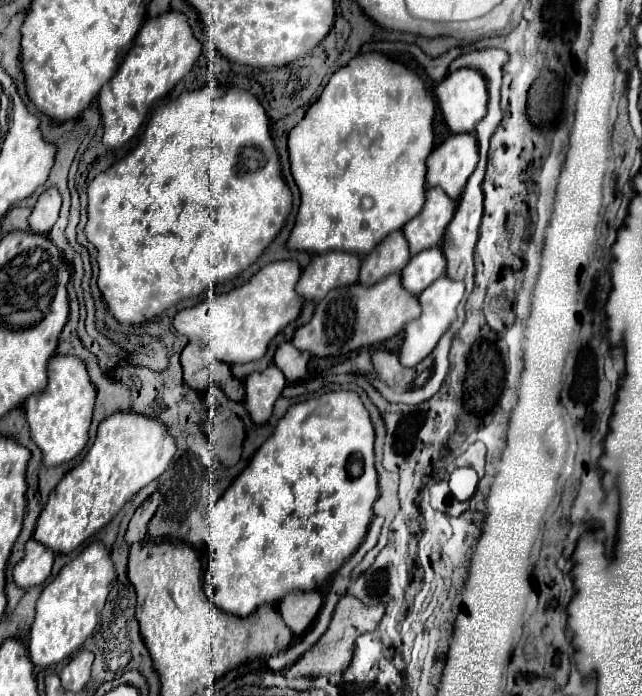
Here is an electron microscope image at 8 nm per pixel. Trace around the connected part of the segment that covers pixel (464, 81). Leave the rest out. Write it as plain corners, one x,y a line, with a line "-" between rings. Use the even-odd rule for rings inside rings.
473,68
449,72
435,94
441,116
453,134
475,132
477,122
487,114
487,84
483,74

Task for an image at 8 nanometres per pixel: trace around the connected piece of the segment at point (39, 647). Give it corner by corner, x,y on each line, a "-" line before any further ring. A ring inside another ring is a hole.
93,542
75,560
65,564
57,578
45,586
37,600
37,614
29,632
29,656
35,666
45,668
57,664
83,646
97,626
113,576
115,570
107,548
101,542

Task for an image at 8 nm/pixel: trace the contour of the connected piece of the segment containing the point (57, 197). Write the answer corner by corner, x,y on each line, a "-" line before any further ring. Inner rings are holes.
47,188
39,196
39,200
37,200
37,204
35,204
35,208
33,208
31,216
29,216
31,230
35,234
51,232
51,228
53,228
57,216
59,216
59,208
61,208
61,194
59,194
59,190
57,188

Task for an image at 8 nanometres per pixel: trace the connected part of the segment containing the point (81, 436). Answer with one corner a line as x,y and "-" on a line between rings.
53,356
47,366
47,376
47,388
25,400
25,418
33,442
43,452
43,462
57,466
75,458
89,440
87,432
95,406
95,386
89,380
85,364
75,356

